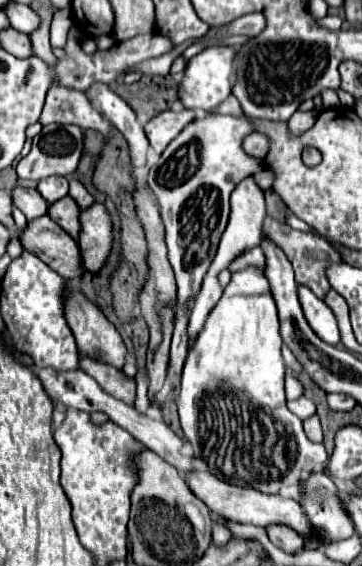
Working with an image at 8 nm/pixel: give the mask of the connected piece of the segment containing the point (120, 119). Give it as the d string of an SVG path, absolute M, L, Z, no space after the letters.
M95 82L87 94L91 96L91 100L95 100L99 104L99 110L105 118L109 118L109 122L125 136L125 140L129 142L129 148L133 152L133 166L145 166L147 160L147 150L149 150L149 142L145 138L145 132L135 116L135 112L129 108L129 104L119 98L107 84Z

